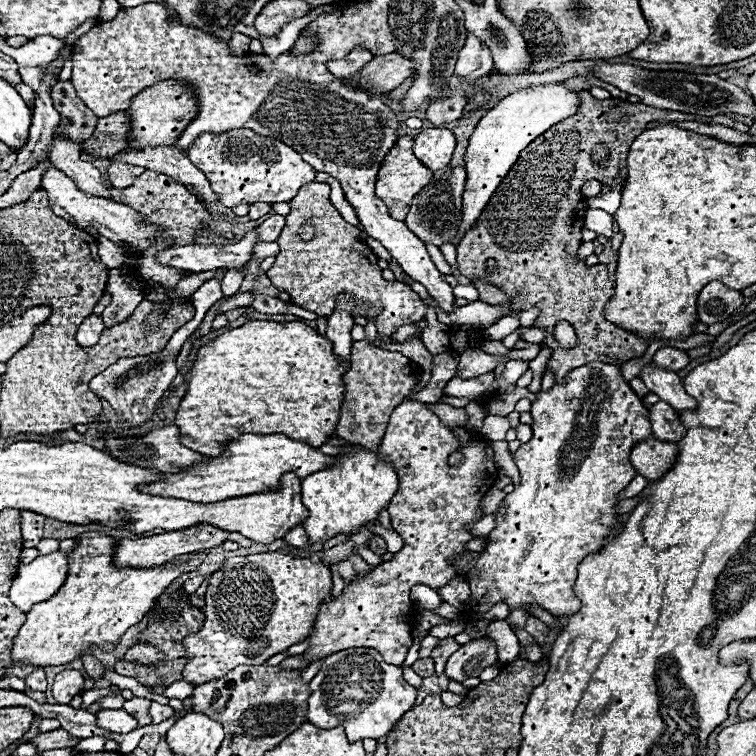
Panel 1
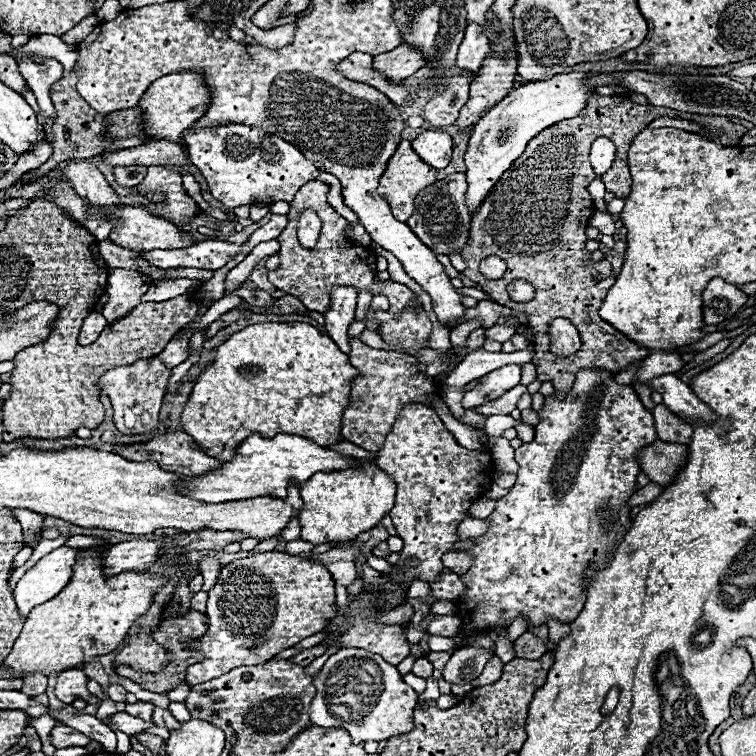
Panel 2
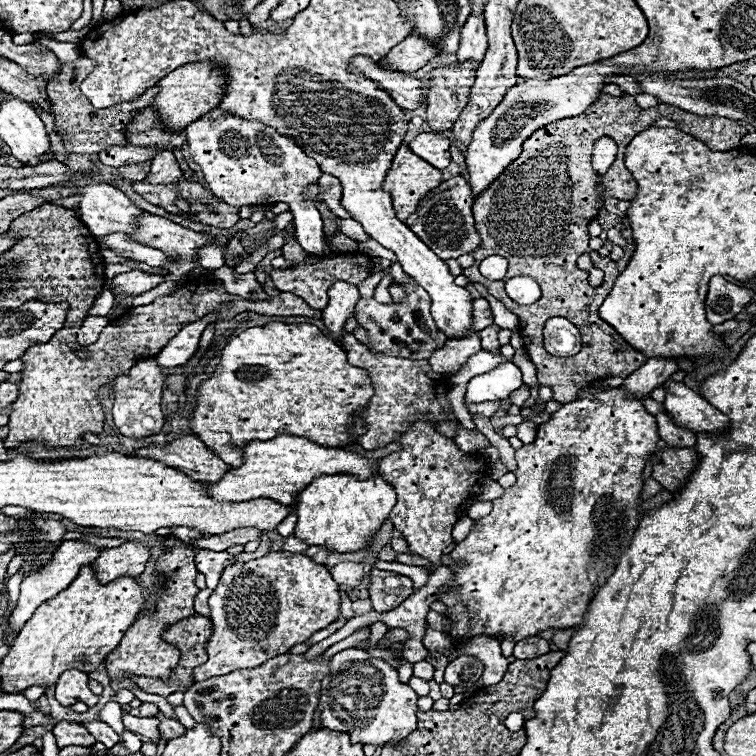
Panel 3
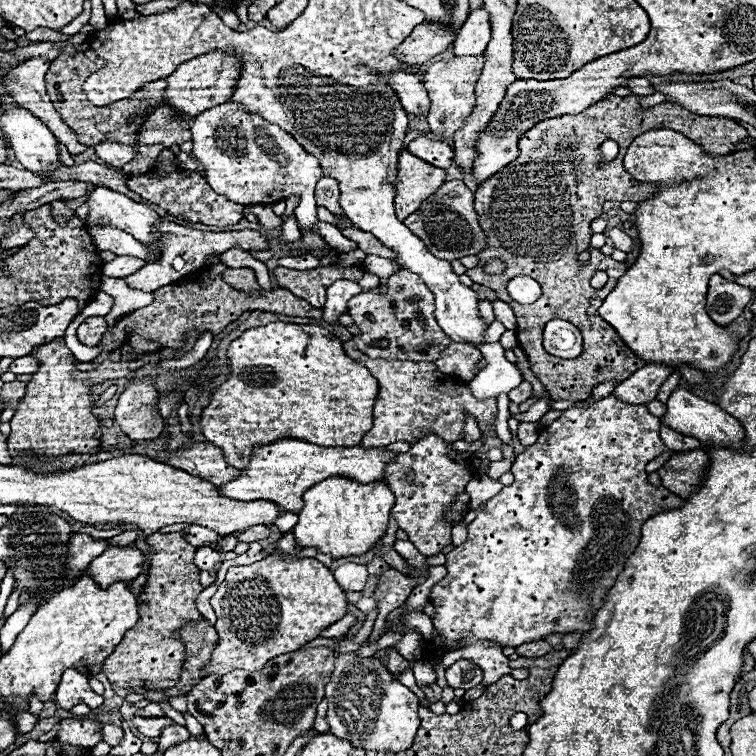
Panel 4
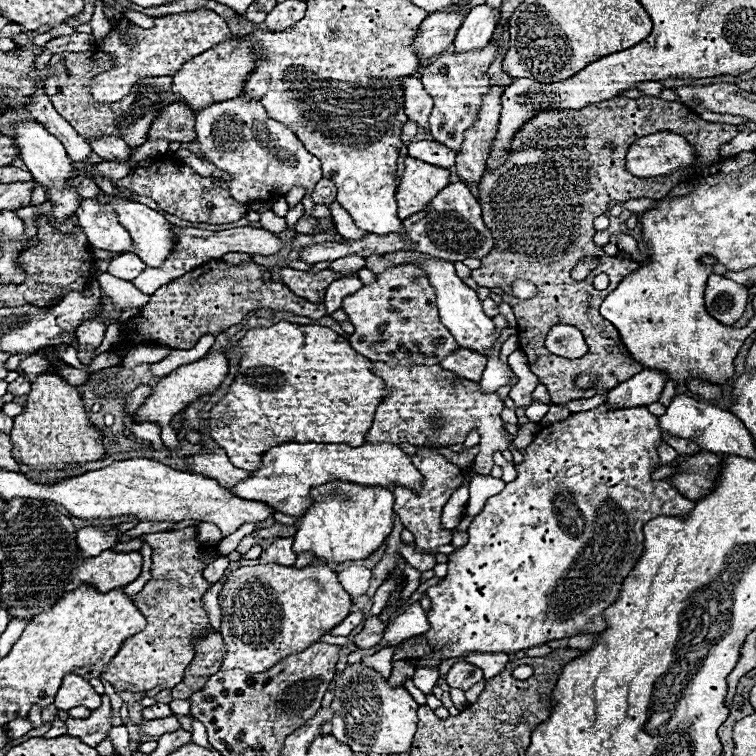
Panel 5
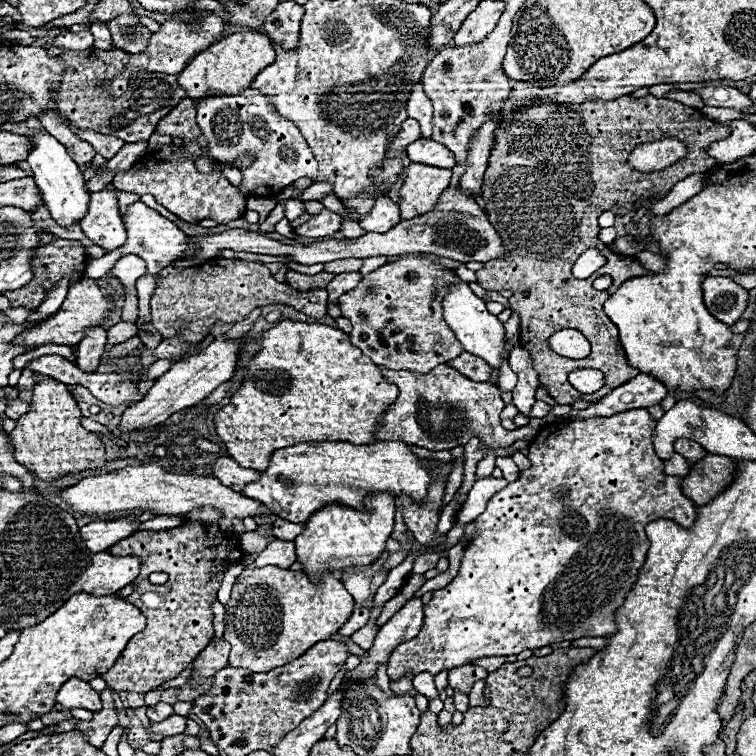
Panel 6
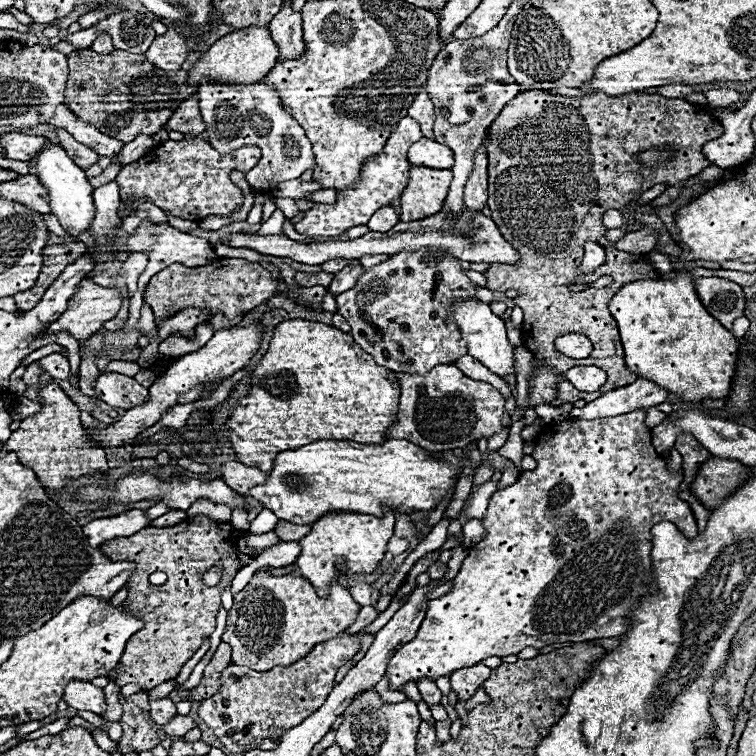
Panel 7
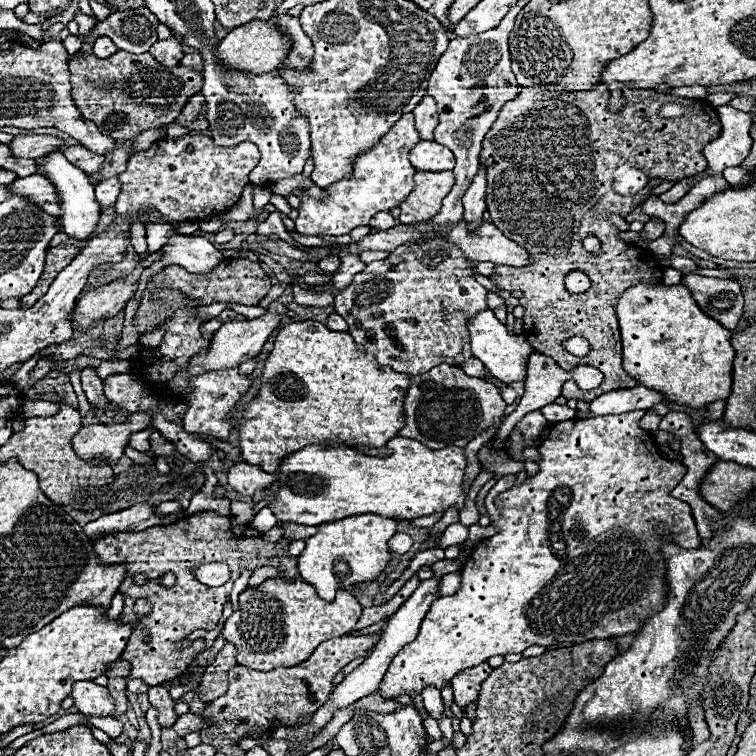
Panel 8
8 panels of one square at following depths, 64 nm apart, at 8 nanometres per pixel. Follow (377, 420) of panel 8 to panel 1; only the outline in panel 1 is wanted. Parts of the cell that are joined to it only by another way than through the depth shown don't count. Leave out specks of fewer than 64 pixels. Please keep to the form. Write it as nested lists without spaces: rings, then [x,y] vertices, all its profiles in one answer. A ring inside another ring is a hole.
[[[252,320],[240,328],[234,328],[230,332],[224,332],[222,336],[218,336],[214,342],[210,342],[208,346],[202,346],[196,354],[196,362],[192,366],[192,372],[188,374],[188,392],[180,404],[180,410],[176,414],[176,426],[182,432],[182,444],[186,444],[190,450],[196,450],[208,458],[212,456],[220,456],[226,448],[226,444],[230,440],[234,440],[236,436],[242,434],[286,434],[294,440],[306,440],[308,444],[314,444],[314,448],[319,448],[322,444],[326,444],[330,440],[330,436],[336,432],[336,424],[340,420],[340,406],[344,400],[344,374],[350,368],[350,362],[342,362],[338,360],[338,356],[334,356],[332,352],[332,342],[324,336],[320,336],[314,328],[306,326],[304,322],[264,322],[264,320]]]

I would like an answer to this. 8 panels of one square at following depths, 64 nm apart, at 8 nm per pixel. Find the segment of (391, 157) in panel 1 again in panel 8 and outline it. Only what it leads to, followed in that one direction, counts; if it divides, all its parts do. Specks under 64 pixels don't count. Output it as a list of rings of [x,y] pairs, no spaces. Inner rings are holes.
[[[416,172],[414,192],[400,204],[400,224],[428,222],[442,208],[442,198],[454,186],[454,172]]]

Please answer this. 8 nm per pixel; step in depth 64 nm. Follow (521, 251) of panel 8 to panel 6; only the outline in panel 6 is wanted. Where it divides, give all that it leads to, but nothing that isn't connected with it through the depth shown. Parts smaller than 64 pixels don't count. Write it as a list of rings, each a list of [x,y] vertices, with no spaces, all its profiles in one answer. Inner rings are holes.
[[[448,188],[442,192],[440,202],[432,212],[426,212],[414,220],[404,220],[396,224],[390,232],[378,234],[378,232],[366,232],[360,238],[352,240],[324,240],[324,242],[312,242],[312,244],[298,244],[282,234],[276,232],[248,232],[248,230],[228,230],[222,234],[212,236],[192,236],[198,240],[198,258],[192,258],[196,264],[202,264],[218,254],[218,250],[230,248],[230,250],[246,250],[254,254],[268,254],[268,256],[288,256],[290,260],[298,264],[326,264],[342,258],[368,258],[368,256],[400,256],[400,254],[416,254],[416,252],[434,252],[442,258],[452,258],[458,262],[486,262],[494,258],[508,256],[508,250],[502,246],[502,240],[494,226],[488,222],[488,216],[484,210],[470,198],[460,192],[460,188]]]

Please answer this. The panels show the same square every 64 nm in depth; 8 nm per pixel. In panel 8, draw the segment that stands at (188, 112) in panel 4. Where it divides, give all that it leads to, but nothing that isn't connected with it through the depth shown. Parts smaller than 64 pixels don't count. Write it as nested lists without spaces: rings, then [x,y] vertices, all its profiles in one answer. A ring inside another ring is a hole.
[[[274,18],[266,22],[252,20],[244,26],[238,26],[230,34],[226,34],[218,44],[218,56],[222,64],[228,68],[242,68],[246,72],[272,72],[282,66],[290,50],[292,50],[292,40],[288,40],[278,30],[278,22]]]

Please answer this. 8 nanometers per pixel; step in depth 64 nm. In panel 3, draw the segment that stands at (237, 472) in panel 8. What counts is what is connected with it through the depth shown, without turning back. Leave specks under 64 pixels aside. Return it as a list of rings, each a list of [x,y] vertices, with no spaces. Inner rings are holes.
[[[184,436],[166,446],[142,448],[142,450],[136,450],[134,456],[154,458],[166,466],[182,470],[184,474],[200,482],[218,482],[218,478],[222,478],[230,470],[230,466],[224,464],[196,436]]]

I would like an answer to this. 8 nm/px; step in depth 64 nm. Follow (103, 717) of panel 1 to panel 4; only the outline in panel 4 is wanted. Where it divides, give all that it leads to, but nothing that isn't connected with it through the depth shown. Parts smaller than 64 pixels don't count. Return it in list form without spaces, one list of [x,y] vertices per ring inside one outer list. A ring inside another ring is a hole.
[[[142,716],[132,718],[132,726],[148,738],[158,738],[162,734],[162,728],[166,728],[170,724],[174,724],[174,720],[166,718],[166,716],[162,716],[162,718],[142,718]]]

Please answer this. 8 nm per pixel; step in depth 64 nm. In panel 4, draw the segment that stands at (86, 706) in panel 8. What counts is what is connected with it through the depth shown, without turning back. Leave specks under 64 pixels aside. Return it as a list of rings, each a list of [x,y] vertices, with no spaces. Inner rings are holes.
[[[66,670],[62,674],[62,682],[56,690],[54,700],[62,710],[70,710],[76,704],[88,704],[90,708],[98,708],[104,702],[104,698],[90,688],[88,678],[76,670]]]

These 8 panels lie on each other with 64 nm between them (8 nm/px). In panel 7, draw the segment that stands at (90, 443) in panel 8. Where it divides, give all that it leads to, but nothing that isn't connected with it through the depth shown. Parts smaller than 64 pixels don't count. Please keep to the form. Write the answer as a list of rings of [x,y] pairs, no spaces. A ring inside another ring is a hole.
[[[262,322],[248,324],[244,328],[238,328],[238,326],[222,328],[222,330],[214,332],[212,340],[206,346],[202,346],[200,350],[196,350],[192,354],[186,354],[180,360],[176,360],[172,364],[172,368],[168,368],[160,376],[160,380],[156,380],[150,386],[150,400],[146,404],[126,410],[126,414],[124,414],[124,418],[120,422],[112,424],[112,426],[106,426],[104,430],[86,430],[86,438],[90,442],[94,442],[94,446],[98,446],[98,448],[106,448],[106,450],[116,452],[116,448],[122,446],[126,440],[136,438],[142,430],[146,430],[152,424],[156,424],[170,406],[188,404],[188,402],[198,400],[200,394],[202,394],[202,388],[204,388],[202,384],[204,382],[212,382],[216,378],[232,376],[234,372],[244,368],[248,364],[248,360],[258,352],[264,334],[266,334],[266,330],[264,330]]]

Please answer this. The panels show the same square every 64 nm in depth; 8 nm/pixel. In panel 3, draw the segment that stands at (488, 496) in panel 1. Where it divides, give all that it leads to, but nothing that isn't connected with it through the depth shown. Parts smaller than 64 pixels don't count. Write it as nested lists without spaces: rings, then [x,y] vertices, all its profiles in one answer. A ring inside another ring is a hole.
[[[491,501],[474,502],[473,504],[471,504],[470,508],[468,508],[466,516],[472,520],[477,520],[478,518],[487,516],[491,512],[491,510]]]

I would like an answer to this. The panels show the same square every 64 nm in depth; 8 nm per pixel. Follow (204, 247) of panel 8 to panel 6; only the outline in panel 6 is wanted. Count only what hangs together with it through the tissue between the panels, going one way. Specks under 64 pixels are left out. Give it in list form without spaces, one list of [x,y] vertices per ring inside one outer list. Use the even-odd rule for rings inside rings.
[[[134,202],[126,210],[126,230],[128,230],[128,252],[138,254],[140,258],[146,260],[148,272],[146,274],[158,274],[162,268],[170,266],[174,260],[184,260],[192,258],[198,254],[196,242],[190,240],[176,224],[160,216],[156,210],[148,208],[142,202]],[[120,322],[107,330],[107,344],[113,346],[137,335],[138,329],[135,322]]]

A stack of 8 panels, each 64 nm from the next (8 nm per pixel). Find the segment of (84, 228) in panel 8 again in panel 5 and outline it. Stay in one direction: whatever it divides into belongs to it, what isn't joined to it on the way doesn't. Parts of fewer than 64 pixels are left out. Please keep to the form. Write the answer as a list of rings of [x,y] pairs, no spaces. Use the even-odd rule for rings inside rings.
[[[24,122],[16,128],[16,144],[20,148],[20,158],[24,160],[24,164],[30,168],[32,176],[34,176],[34,184],[36,186],[44,186],[46,188],[46,196],[48,202],[52,202],[52,216],[58,222],[66,222],[70,216],[76,214],[76,210],[82,204],[82,196],[78,194],[78,188],[72,188],[72,180],[74,180],[74,166],[72,160],[68,158],[64,146],[60,144],[60,140],[56,140],[54,136],[50,136],[46,132],[46,128],[42,128],[42,124],[38,122]]]

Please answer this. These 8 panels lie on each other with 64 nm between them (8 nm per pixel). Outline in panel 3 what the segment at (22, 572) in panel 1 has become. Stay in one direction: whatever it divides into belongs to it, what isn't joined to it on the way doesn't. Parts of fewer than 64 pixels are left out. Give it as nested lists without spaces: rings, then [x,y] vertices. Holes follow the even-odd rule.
[[[66,540],[66,542],[60,546],[60,550],[52,556],[52,560],[50,560],[44,568],[40,568],[38,572],[30,574],[28,578],[24,578],[22,584],[20,584],[20,600],[18,600],[18,606],[12,610],[12,614],[10,614],[10,618],[8,618],[6,636],[16,634],[16,632],[22,628],[22,624],[26,624],[26,620],[34,614],[34,608],[38,608],[38,604],[50,600],[50,598],[54,598],[58,592],[62,592],[62,590],[74,580],[74,576],[78,576],[78,570],[80,570],[82,566],[92,564],[92,562],[98,558],[100,550],[102,550],[102,546],[92,546],[92,544],[82,542],[82,540]]]

